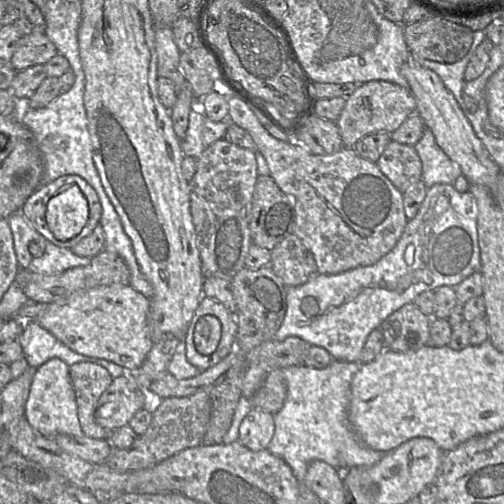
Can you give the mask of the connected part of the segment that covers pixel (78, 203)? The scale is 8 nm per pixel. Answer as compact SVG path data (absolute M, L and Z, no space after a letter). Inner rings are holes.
M73 184L47 203L45 219L54 237L68 241L78 235L89 219L88 201Z

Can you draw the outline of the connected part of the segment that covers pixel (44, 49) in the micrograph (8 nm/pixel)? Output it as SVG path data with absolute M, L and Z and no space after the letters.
M33 32L19 39L9 65L18 72L37 64L44 65L57 53L45 32Z

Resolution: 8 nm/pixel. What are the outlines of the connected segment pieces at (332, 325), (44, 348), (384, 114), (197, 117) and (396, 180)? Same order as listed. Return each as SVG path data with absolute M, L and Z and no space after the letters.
M435 184L427 189L425 199L416 216L408 220L394 248L379 261L339 274L317 272L302 285L286 286L287 310L274 339L282 341L287 337L296 336L311 345L325 348L335 358L334 362L324 368L294 365L282 369L288 392L282 409L273 415L275 432L267 450L283 459L301 484L308 465L313 461L324 461L335 468L347 470L351 467L370 467L387 453L367 446L354 431L348 418L350 385L354 374L359 369L360 355L366 339L371 331L380 327L389 315L403 305L414 302L422 292L435 291L441 286L455 287L471 274L480 272L477 216L477 202L470 192L458 192L450 184Z
M35 320L23 322L23 330L18 341L28 365L33 368L40 367L51 358L59 358L69 367L78 362L99 364L110 372L113 379L128 373L127 369L112 361L71 350Z
M375 80L362 84L347 100L336 121L346 148L353 148L361 138L374 133L392 133L410 116L417 114L416 100L410 91L395 83Z
M193 110L189 113L188 121L186 135L180 144L184 156L193 157L199 157L212 143L223 139L231 124L229 119L214 122Z
M391 140L376 164L402 194L422 180L422 163L412 145Z

